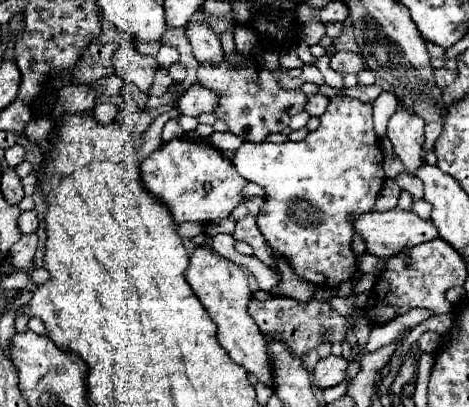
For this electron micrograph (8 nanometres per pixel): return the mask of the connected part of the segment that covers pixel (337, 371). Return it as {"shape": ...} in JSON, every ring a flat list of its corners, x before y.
{"shape":[[327,356,321,358,315,364,313,370,313,382,319,388,331,388,337,386,339,382,345,380,345,370,347,370,347,360,343,356]]}

